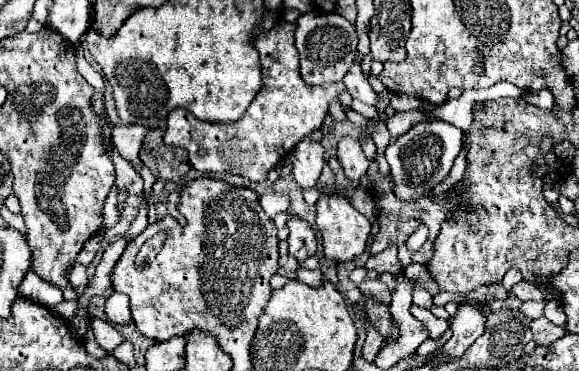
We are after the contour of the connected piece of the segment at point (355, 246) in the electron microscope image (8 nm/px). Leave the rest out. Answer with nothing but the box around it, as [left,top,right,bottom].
[316,195,370,261]

